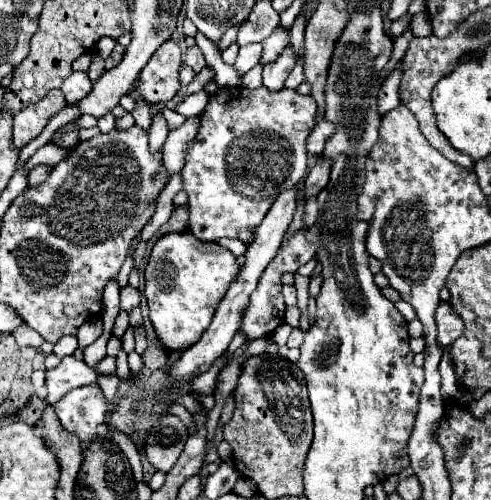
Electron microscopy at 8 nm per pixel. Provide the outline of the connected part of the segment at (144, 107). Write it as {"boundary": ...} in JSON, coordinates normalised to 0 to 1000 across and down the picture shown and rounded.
{"boundary":[[[269,174],[265,190],[281,202],[281,214],[269,222],[269,230],[273,230],[273,238],[277,238],[277,250],[281,250],[285,258],[293,258],[293,262],[305,262],[310,238],[314,238],[314,230],[318,230],[310,218],[322,218],[322,214],[297,206],[293,198],[285,198],[285,190],[277,190],[277,174]]]}

